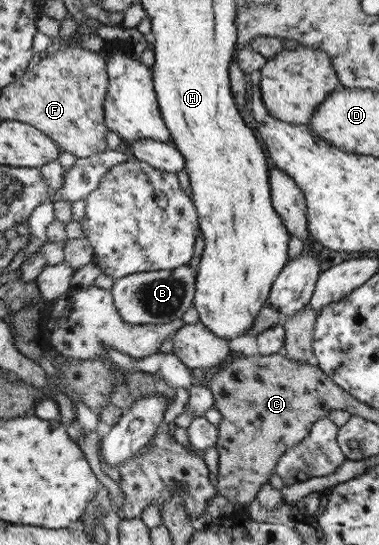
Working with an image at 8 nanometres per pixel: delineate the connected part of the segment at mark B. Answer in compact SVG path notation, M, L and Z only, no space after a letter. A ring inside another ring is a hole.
M189 264L177 266L173 270L127 274L127 276L114 279L109 292L121 322L135 325L163 324L181 318L185 310L192 306L195 276Z

